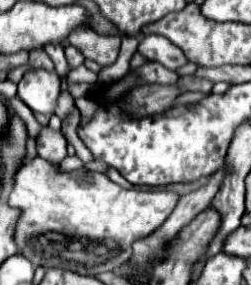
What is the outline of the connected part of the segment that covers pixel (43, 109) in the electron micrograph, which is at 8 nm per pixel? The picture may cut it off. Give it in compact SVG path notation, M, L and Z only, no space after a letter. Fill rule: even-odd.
M30 69L18 83L18 97L38 113L54 113L60 93L60 77L54 71Z

